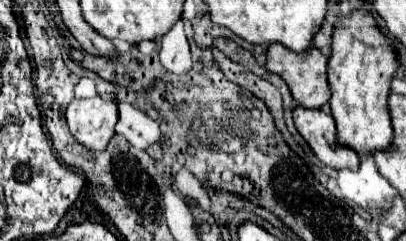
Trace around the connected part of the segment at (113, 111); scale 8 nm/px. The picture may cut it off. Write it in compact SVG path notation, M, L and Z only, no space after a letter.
M100 95L92 99L74 99L66 107L66 121L76 141L88 145L88 149L102 151L114 135L118 105Z

